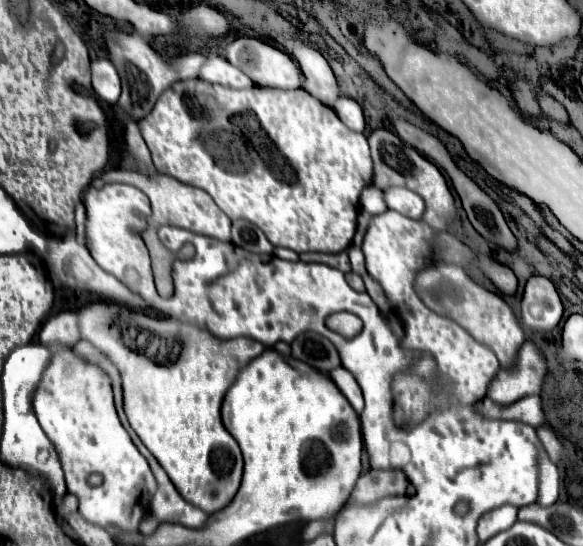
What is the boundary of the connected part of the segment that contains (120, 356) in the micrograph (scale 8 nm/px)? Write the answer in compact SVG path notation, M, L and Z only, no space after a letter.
M96 301L76 311L80 325L80 339L90 341L100 353L114 361L124 389L124 411L132 429L138 433L142 443L158 459L176 485L178 493L192 505L206 509L208 513L222 511L236 495L242 481L242 453L236 439L224 429L220 419L220 405L234 383L236 373L258 357L266 347L250 337L218 339L210 331L190 327L190 323L174 317L154 317L144 311L134 311L120 303Z

